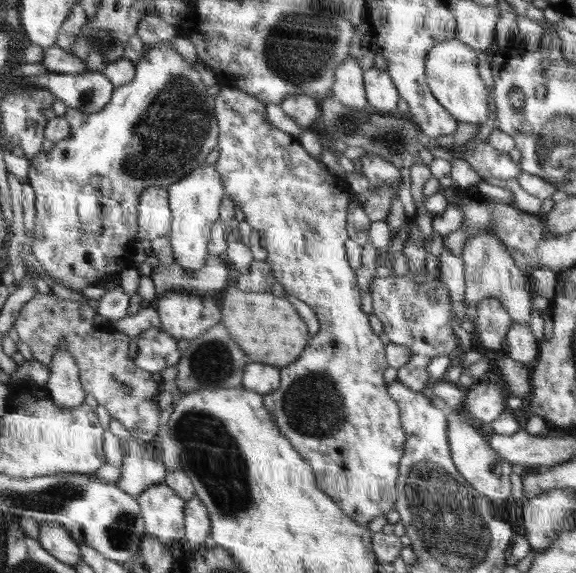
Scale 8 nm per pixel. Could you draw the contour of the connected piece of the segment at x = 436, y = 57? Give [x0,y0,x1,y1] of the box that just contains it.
[425,37,489,124]

